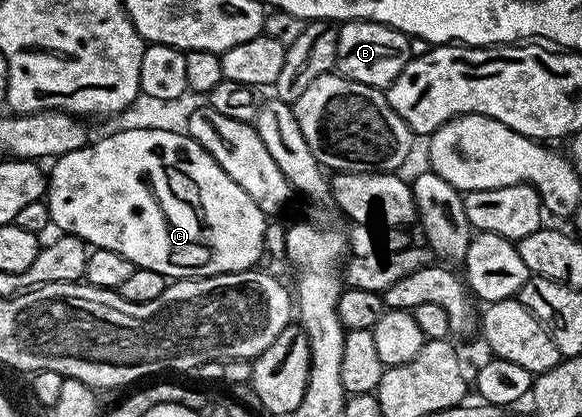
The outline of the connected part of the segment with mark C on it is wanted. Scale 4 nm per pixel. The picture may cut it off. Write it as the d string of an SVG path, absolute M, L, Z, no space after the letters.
M129 127L126 131L117 131L114 135L105 135L102 139L86 142L85 146L75 149L66 155L56 156L53 172L50 170L47 175L47 204L49 208L49 218L52 226L58 227L58 232L66 235L76 235L78 239L84 241L90 248L111 249L127 261L131 261L134 268L142 267L151 269L155 273L164 275L166 280L176 281L179 279L202 279L208 275L222 275L232 271L247 271L258 266L257 258L261 255L261 250L265 247L265 222L267 216L265 212L247 197L247 193L203 149L196 143L188 133L181 135L177 131L164 131L161 127Z

